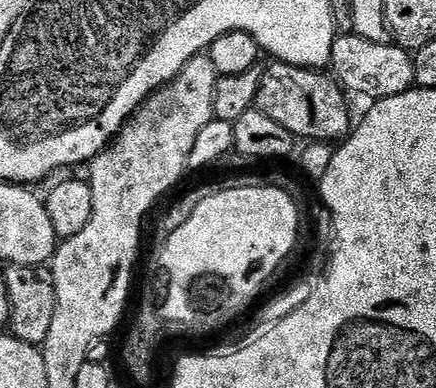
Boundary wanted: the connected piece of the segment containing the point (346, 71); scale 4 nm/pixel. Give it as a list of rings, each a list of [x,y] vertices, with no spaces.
[[[354,33],[346,34],[340,34],[336,38],[329,67],[334,78],[352,96],[364,95],[367,101],[390,101],[416,86],[415,60],[412,52],[402,51],[400,47],[387,41],[374,43],[365,41],[365,37]]]

